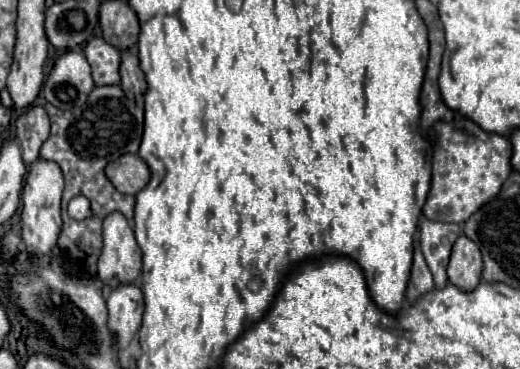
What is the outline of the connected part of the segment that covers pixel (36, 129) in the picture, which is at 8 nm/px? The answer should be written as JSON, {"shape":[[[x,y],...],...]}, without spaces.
{"shape":[[[33,106],[19,116],[17,138],[21,140],[23,162],[33,164],[39,158],[43,142],[49,138],[49,118],[41,106]]]}

